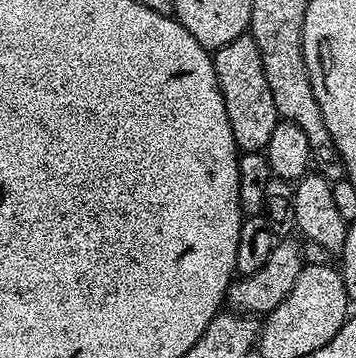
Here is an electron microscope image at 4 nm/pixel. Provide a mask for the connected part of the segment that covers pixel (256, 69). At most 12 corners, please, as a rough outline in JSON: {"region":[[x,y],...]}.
{"region":[[248,34],[213,53],[216,86],[242,152],[276,130],[264,62]]}

